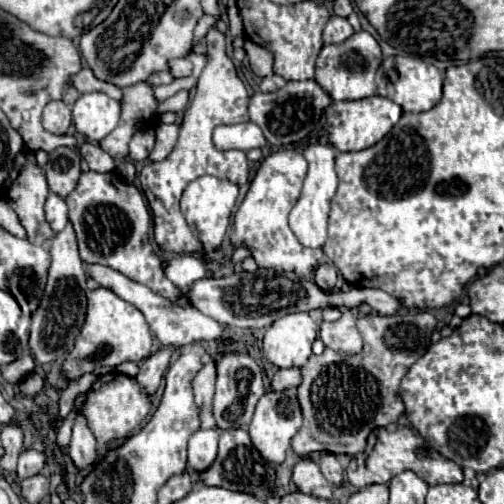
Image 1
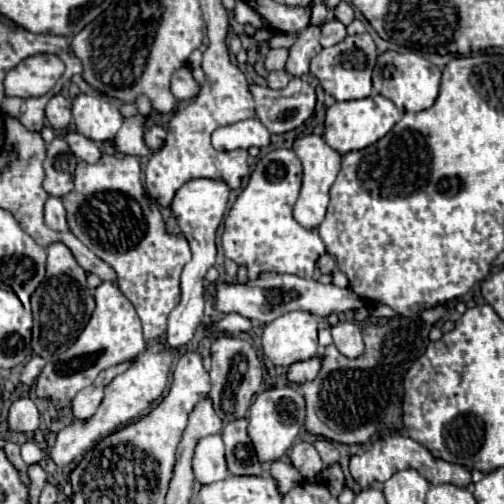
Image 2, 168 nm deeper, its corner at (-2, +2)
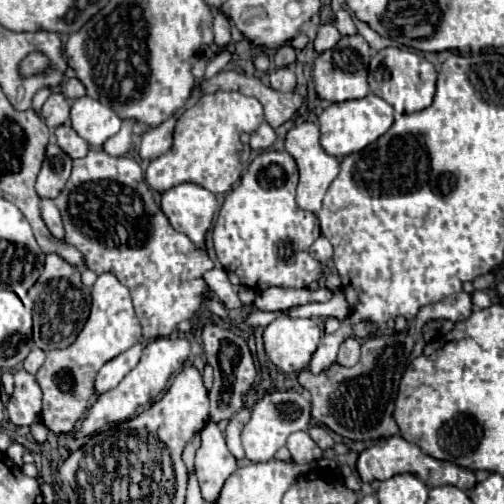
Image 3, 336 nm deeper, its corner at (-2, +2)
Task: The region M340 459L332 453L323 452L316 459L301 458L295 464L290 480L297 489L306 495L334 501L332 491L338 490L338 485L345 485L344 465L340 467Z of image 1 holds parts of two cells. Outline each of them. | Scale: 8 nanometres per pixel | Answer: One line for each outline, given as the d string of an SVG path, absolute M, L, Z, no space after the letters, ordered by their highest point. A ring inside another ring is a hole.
M323 452L316 457L324 478L330 482L334 489L338 490L338 485L345 485L346 476L344 474L344 465L340 467L340 459L332 453Z
M314 457L301 458L295 464L290 480L295 483L297 489L306 495L313 495L320 499L328 499L334 501L332 491L335 492L333 486L322 474L319 464Z

